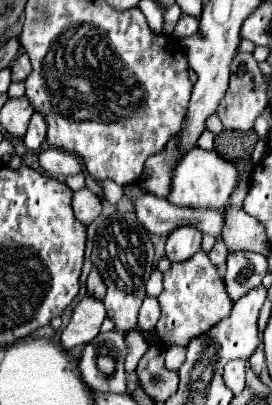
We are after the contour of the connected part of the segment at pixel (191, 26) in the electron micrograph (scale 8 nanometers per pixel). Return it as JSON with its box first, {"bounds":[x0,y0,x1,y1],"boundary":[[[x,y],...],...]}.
{"bounds":[175,16,199,40],"boundary":[[[181,16],[179,22],[177,22],[177,28],[175,28],[175,38],[177,40],[183,40],[191,34],[195,34],[199,28],[199,20],[193,18],[193,16]]]}

